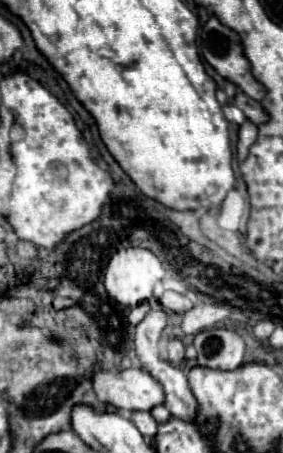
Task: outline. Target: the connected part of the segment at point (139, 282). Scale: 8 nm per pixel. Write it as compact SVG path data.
M130 247L130 249L120 249L108 263L106 277L104 277L104 287L110 297L114 297L120 305L126 307L136 307L142 301L148 301L152 297L154 285L164 277L166 269L162 261L148 249L142 247Z

